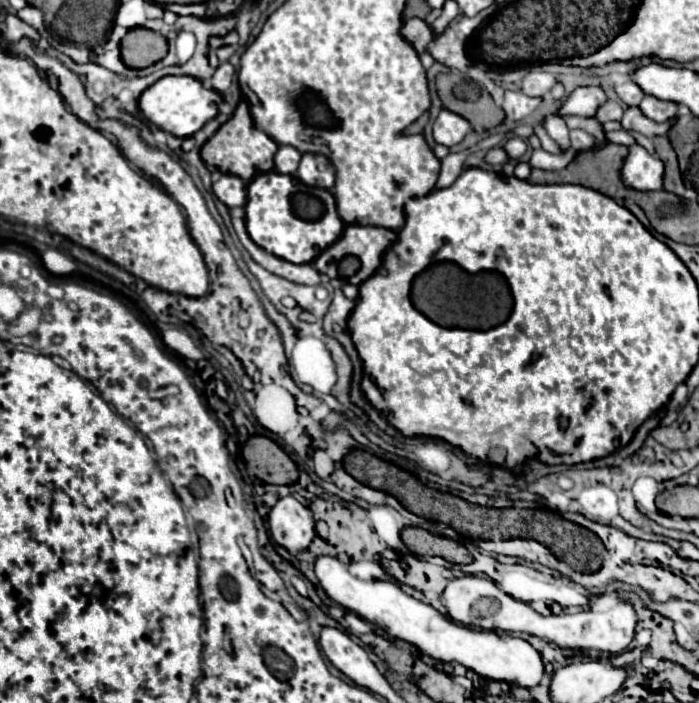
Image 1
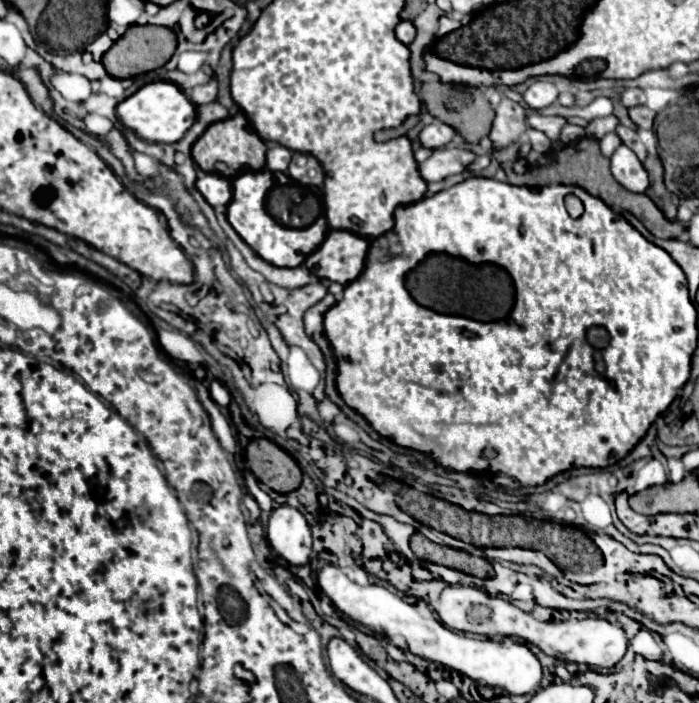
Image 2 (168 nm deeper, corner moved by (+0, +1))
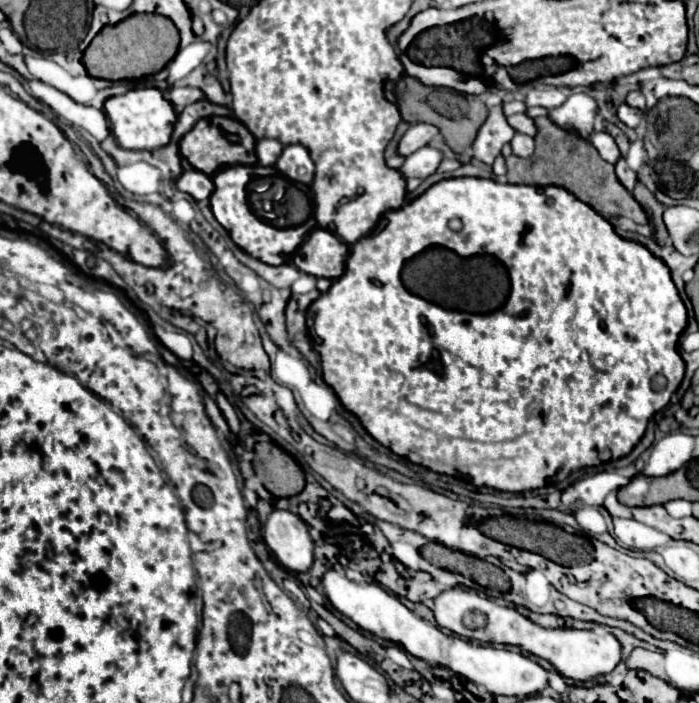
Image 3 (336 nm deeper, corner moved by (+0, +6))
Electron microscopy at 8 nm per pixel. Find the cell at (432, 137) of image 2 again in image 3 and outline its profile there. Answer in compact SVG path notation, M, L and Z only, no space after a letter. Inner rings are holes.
M412 124L406 134L400 138L396 152L400 156L410 156L412 152L424 148L434 136L438 136L438 128L432 124Z

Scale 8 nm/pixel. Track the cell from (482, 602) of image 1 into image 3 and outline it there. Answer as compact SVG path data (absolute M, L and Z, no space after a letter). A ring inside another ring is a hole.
M452 588L442 592L434 600L434 618L440 628L454 632L460 638L478 640L478 642L496 642L520 646L524 652L530 652L538 658L548 660L562 676L576 682L588 682L602 674L608 674L620 662L620 642L610 632L596 630L546 630L524 618L512 606L500 606L488 598L478 596L472 590Z

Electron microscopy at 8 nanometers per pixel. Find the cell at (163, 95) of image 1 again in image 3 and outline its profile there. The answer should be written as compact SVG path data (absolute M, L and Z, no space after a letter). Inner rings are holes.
M158 88L130 90L122 96L112 96L104 102L104 114L110 122L110 130L120 148L126 150L154 150L170 142L172 126L176 122L174 106L164 100L164 94Z

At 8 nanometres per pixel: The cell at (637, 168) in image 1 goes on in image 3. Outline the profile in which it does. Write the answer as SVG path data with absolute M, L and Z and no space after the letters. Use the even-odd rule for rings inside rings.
M620 158L620 160L616 162L616 176L618 176L620 184L622 184L628 192L634 190L634 186L636 186L636 172L632 172L632 170L628 168L628 164L626 164L624 158Z

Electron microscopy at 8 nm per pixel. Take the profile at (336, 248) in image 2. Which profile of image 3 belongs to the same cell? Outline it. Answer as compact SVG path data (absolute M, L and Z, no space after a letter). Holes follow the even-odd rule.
M314 228L294 250L292 262L306 274L336 280L344 274L348 246L332 232Z

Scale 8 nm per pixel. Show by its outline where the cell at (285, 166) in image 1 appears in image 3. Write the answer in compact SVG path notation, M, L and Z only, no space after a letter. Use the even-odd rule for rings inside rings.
M266 138L266 140L258 140L256 142L256 156L258 156L258 162L262 164L262 166L272 166L276 160L278 160L278 156L282 154L282 144L278 144L278 140L270 140L270 138Z

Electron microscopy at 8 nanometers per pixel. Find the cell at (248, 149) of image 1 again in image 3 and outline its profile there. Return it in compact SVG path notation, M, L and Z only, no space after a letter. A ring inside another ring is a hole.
M214 116L214 118L206 118L206 120L198 120L198 124L180 140L180 154L200 172L212 176L214 172L226 168L226 166L234 166L234 164L250 164L254 166L258 162L256 152L256 138L250 136L248 128L244 124L240 124L234 118L224 118L224 116ZM228 136L236 136L236 142L230 142Z

